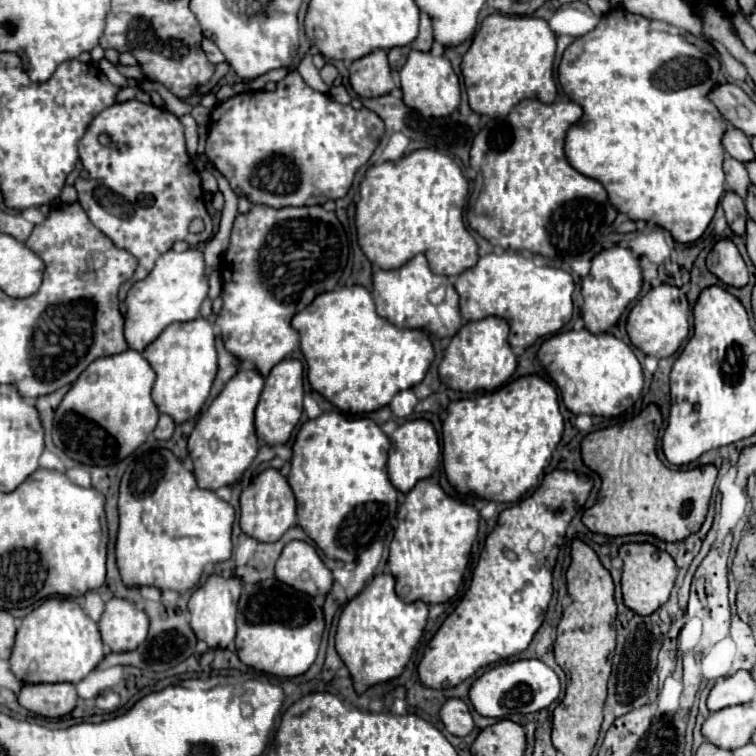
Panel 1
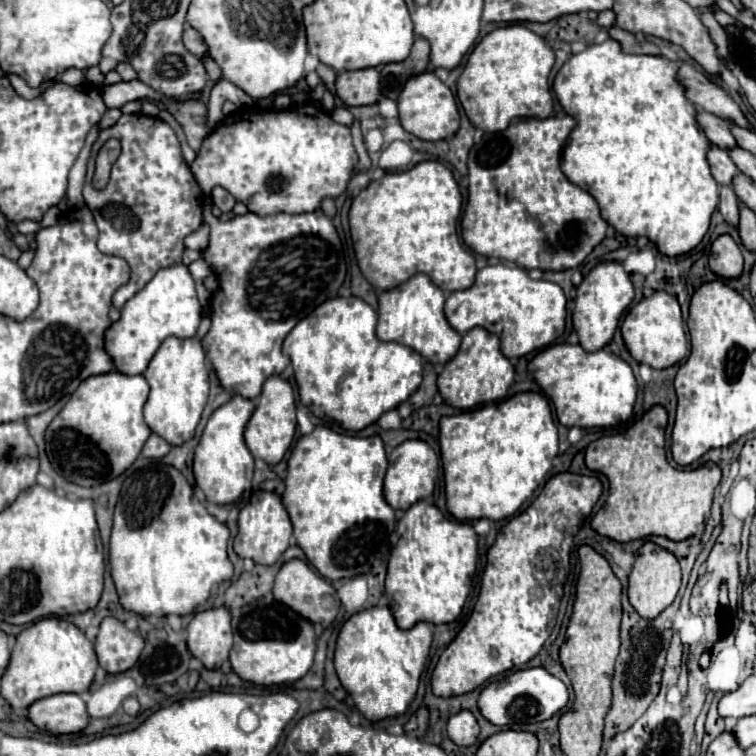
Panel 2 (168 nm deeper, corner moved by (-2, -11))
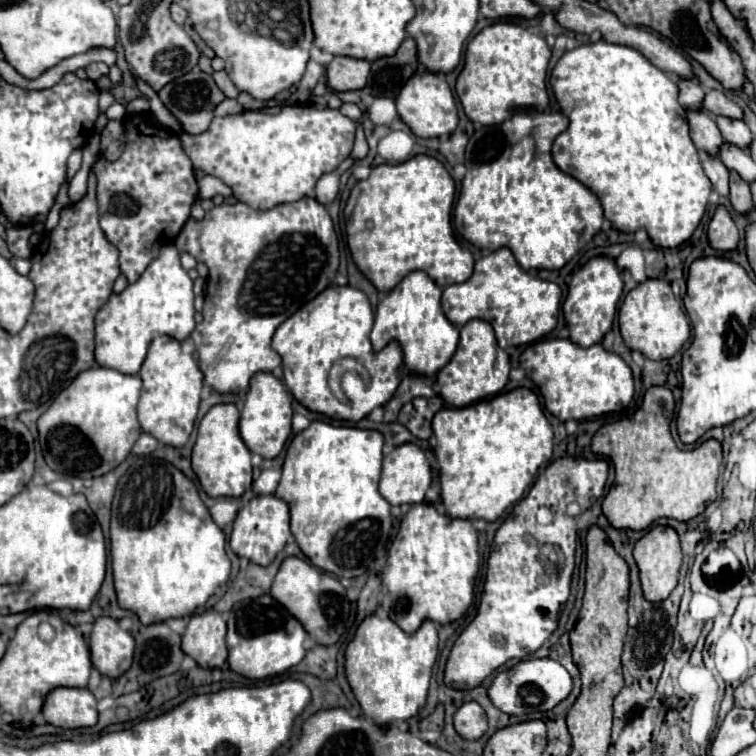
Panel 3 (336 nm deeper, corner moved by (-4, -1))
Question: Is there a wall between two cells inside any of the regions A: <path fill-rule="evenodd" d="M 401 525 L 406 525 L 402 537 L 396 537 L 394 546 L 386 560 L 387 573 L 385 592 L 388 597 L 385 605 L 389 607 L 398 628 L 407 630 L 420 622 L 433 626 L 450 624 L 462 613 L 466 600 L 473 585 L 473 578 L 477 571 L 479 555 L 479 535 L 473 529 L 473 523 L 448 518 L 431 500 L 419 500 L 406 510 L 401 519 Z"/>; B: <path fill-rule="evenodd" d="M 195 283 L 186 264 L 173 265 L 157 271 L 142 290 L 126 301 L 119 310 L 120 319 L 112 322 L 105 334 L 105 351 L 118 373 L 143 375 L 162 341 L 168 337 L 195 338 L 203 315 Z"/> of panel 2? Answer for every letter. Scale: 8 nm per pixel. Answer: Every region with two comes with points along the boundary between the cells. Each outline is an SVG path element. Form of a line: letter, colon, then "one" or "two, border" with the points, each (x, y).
A: one
B: one

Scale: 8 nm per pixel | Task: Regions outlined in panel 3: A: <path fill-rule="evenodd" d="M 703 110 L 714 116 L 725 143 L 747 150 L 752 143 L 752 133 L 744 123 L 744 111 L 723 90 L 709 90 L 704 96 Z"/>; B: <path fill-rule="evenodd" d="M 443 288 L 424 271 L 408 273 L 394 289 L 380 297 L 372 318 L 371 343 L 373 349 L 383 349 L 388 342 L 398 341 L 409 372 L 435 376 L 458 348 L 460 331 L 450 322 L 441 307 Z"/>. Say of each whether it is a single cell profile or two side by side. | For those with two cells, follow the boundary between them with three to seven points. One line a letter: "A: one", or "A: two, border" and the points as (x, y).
A: two, border (714, 117), (723, 115), (732, 119), (742, 120)
B: one

